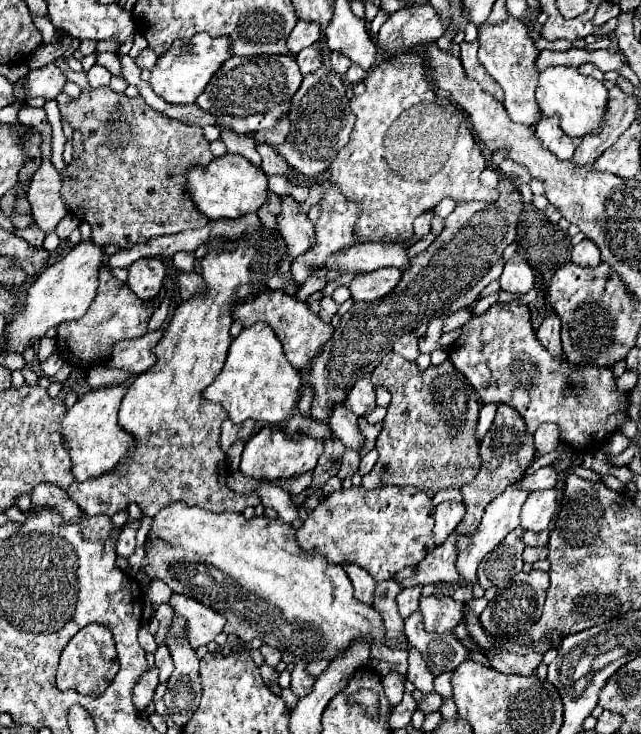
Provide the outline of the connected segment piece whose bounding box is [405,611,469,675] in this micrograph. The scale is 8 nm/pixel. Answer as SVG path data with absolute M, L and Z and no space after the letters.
M419 611L413 613L409 621L405 621L405 635L409 639L409 645L421 651L433 675L453 671L461 661L469 659L469 649L463 647L453 635L427 633Z

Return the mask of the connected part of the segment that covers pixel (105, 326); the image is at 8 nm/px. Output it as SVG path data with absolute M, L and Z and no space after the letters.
M101 267L99 289L89 311L81 319L57 327L57 351L67 363L79 369L103 365L109 359L113 343L147 333L147 321L151 313L153 309L145 307L145 303L125 283L119 283L109 267Z

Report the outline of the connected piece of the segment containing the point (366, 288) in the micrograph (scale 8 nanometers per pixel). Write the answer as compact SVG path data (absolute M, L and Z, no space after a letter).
M385 267L365 275L357 275L351 281L349 291L355 301L375 301L389 295L401 281L401 275L403 271L397 267Z

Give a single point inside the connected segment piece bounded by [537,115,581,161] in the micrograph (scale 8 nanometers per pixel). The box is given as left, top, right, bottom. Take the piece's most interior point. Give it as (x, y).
(549, 132)

